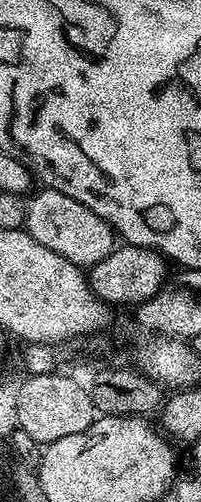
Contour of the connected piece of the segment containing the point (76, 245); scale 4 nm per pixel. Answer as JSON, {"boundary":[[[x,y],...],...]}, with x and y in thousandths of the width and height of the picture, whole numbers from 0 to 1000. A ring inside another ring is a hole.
{"boundary":[[[214,373],[189,380],[194,386],[179,382],[149,394],[159,400],[129,402],[124,454],[149,472],[184,476],[184,484],[204,484],[204,492],[244,492],[244,500],[274,500],[284,508],[343,516],[343,524],[398,532],[502,524],[522,508],[542,508],[577,496],[572,458],[542,444],[522,444],[522,436],[502,436],[502,428],[443,420],[423,404],[383,404],[383,396],[343,396],[343,388],[279,376]]]}

